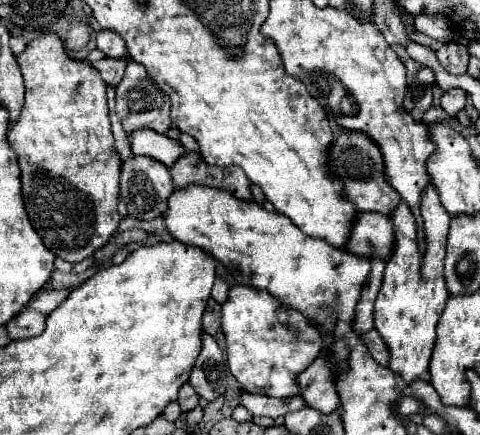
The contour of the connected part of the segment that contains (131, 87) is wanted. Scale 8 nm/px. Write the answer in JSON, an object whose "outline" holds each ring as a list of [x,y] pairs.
{"outline":[[[129,61],[127,69],[125,69],[125,77],[123,77],[121,85],[117,87],[117,117],[121,119],[127,135],[131,135],[131,131],[141,129],[141,127],[155,129],[157,133],[167,133],[171,127],[169,109],[171,109],[169,97],[151,81],[145,67],[135,61]]]}

